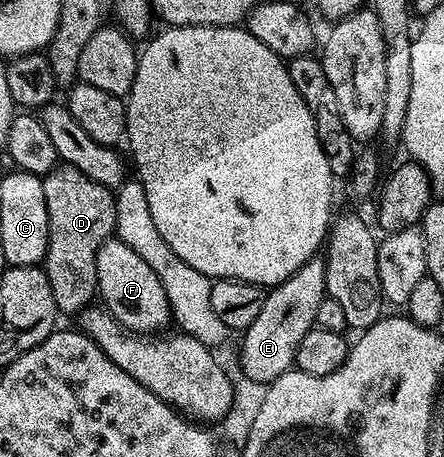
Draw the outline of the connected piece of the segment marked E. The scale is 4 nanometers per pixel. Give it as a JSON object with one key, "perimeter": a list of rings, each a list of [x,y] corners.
{"perimeter":[[[322,256],[311,257],[292,277],[268,292],[256,321],[241,333],[243,346],[239,349],[239,365],[249,380],[270,383],[294,366],[297,347],[301,347],[301,339],[316,328],[317,311],[327,296],[325,269],[326,260]]]}

